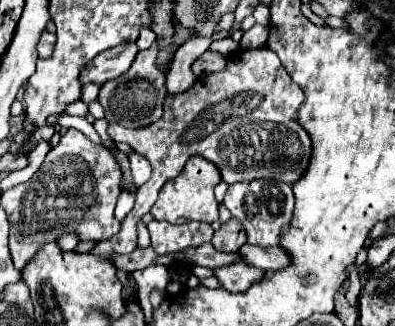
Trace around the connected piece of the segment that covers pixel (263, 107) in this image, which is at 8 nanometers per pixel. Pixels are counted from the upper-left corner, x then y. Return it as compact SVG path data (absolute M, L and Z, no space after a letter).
M256 48L256 50L248 50L246 52L236 52L228 58L228 66L222 72L216 74L208 74L208 76L200 76L194 86L174 98L166 98L164 102L164 114L158 122L150 124L148 128L140 128L140 130L128 130L122 128L120 124L110 124L108 126L108 134L114 142L126 142L130 144L138 154L146 156L152 164L152 176L150 180L138 188L136 192L136 202L134 208L130 210L130 214L126 216L126 220L122 222L122 230L116 238L112 240L104 240L104 242L96 242L96 246L92 248L94 256L100 256L108 262L112 262L112 256L116 254L126 254L132 252L138 244L136 244L136 222L150 212L150 208L154 206L160 188L170 180L176 178L186 160L190 156L202 156L210 162L214 162L222 174L222 180L228 184L234 182L244 182L244 180L254 180L254 178L280 178L282 182L294 184L304 170L308 168L308 160L310 160L310 136L304 128L300 128L292 118L296 116L300 104L304 102L304 92L302 88L288 76L286 68L282 66L280 58L268 50L268 48Z

